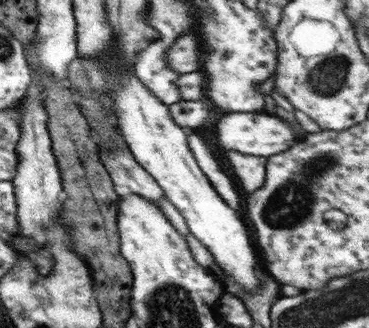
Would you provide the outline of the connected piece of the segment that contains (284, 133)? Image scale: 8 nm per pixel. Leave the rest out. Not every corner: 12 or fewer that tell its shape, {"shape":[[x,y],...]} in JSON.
{"shape":[[228,113],[218,147],[270,157],[298,143],[272,113]]}

